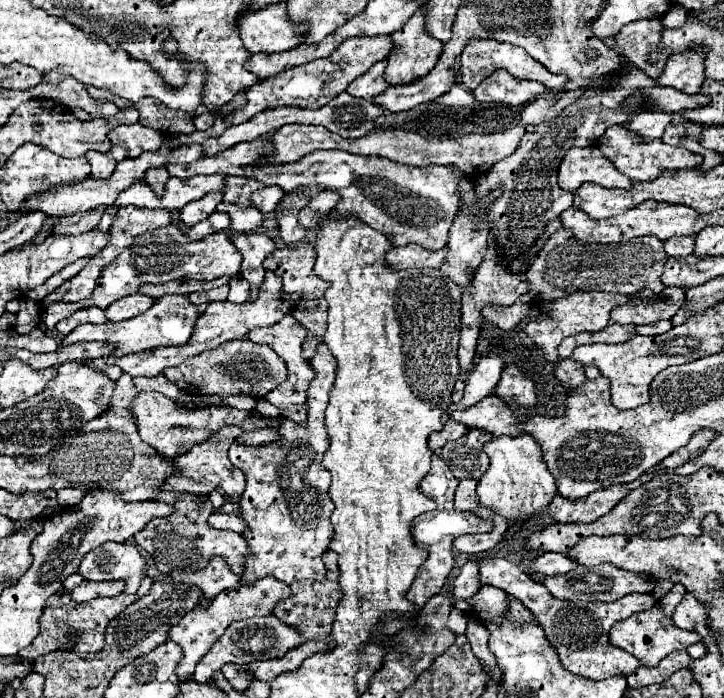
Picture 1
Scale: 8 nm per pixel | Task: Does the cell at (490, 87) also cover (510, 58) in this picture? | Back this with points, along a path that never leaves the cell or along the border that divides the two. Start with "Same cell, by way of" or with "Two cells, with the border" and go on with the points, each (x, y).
Two cells, with the border (471, 92), (487, 76), (500, 69), (506, 70), (511, 76), (516, 76), (520, 79), (542, 82), (548, 88), (548, 91)

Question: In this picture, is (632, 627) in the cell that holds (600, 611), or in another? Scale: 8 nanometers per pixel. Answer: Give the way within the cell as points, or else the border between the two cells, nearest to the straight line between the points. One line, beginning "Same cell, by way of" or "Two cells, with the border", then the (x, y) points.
Two cells, with the border (633, 655), (610, 643), (609, 634), (611, 628), (613, 624), (626, 620), (633, 614), (645, 612), (645, 610), (652, 608)

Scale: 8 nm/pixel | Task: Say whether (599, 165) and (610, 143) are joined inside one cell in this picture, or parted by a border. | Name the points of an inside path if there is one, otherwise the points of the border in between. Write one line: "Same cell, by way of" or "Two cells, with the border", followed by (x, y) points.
Two cells, with the border (596, 145), (601, 149), (602, 155), (607, 156), (613, 163), (613, 166), (621, 174), (628, 176), (634, 183)

